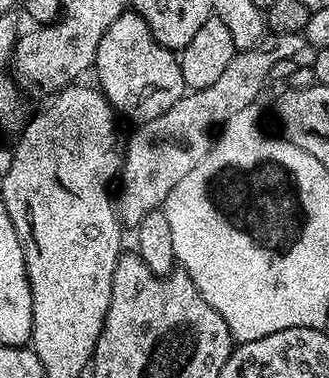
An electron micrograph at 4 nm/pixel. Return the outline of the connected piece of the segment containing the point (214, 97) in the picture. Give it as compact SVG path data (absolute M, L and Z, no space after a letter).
M302 33L267 34L252 49L235 53L216 85L190 91L182 95L172 109L160 113L160 117L137 124L130 140L125 140L120 182L116 187L118 217L123 224L137 229L148 213L161 208L168 193L172 193L172 189L176 189L176 185L180 185L180 181L184 181L184 177L188 177L188 173L192 173L192 169L208 157L216 138L215 132L222 124L236 117L240 109L248 109L259 102L258 94L268 83L272 65L276 61L297 60L298 54L307 47L305 34Z

